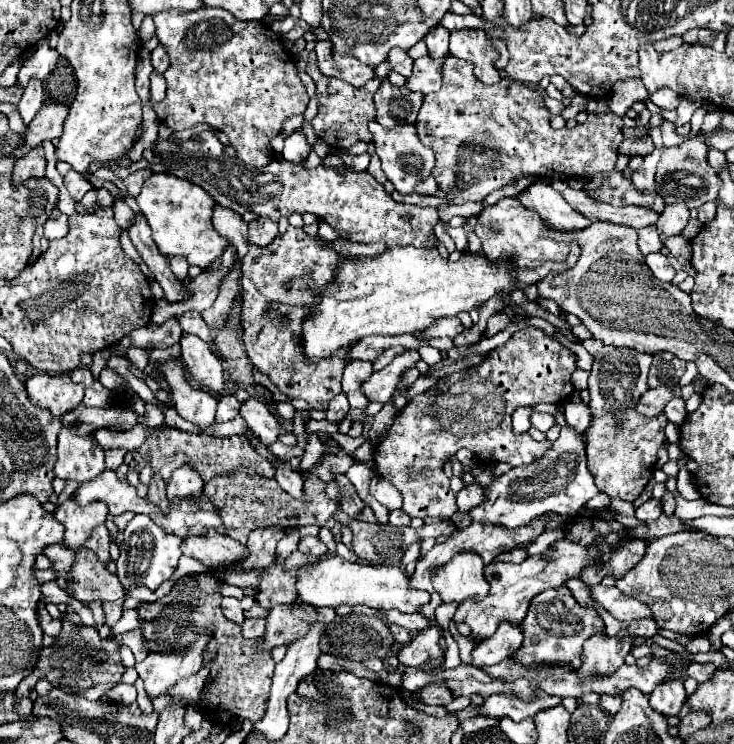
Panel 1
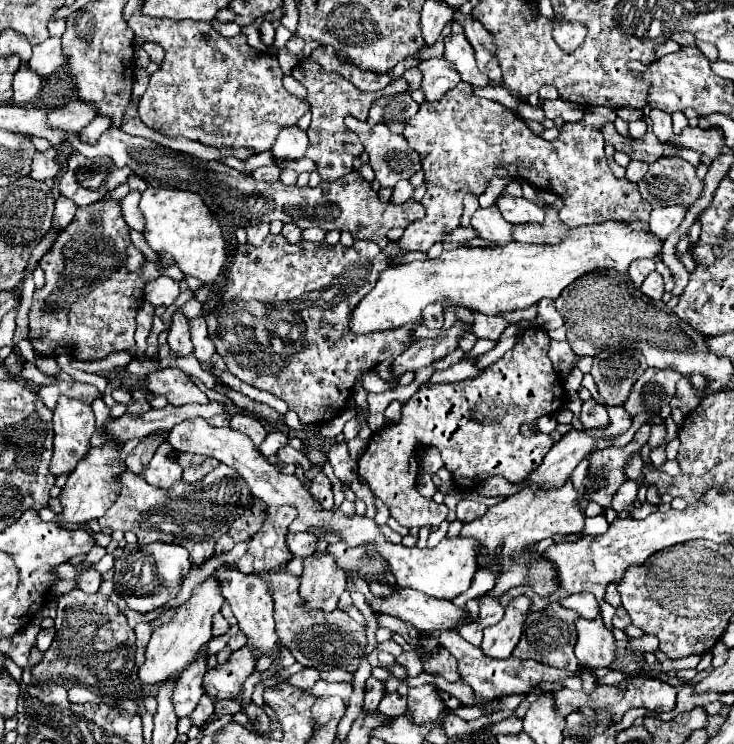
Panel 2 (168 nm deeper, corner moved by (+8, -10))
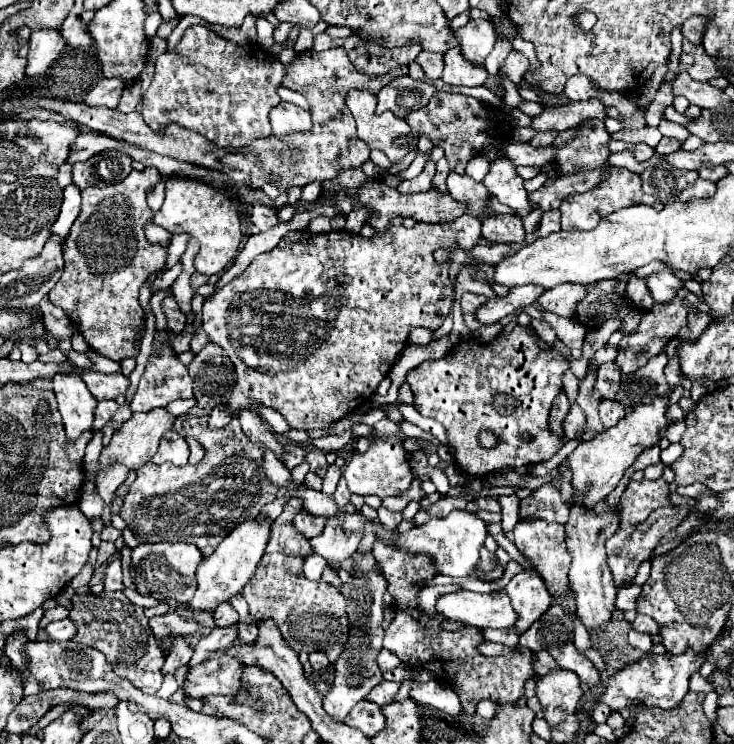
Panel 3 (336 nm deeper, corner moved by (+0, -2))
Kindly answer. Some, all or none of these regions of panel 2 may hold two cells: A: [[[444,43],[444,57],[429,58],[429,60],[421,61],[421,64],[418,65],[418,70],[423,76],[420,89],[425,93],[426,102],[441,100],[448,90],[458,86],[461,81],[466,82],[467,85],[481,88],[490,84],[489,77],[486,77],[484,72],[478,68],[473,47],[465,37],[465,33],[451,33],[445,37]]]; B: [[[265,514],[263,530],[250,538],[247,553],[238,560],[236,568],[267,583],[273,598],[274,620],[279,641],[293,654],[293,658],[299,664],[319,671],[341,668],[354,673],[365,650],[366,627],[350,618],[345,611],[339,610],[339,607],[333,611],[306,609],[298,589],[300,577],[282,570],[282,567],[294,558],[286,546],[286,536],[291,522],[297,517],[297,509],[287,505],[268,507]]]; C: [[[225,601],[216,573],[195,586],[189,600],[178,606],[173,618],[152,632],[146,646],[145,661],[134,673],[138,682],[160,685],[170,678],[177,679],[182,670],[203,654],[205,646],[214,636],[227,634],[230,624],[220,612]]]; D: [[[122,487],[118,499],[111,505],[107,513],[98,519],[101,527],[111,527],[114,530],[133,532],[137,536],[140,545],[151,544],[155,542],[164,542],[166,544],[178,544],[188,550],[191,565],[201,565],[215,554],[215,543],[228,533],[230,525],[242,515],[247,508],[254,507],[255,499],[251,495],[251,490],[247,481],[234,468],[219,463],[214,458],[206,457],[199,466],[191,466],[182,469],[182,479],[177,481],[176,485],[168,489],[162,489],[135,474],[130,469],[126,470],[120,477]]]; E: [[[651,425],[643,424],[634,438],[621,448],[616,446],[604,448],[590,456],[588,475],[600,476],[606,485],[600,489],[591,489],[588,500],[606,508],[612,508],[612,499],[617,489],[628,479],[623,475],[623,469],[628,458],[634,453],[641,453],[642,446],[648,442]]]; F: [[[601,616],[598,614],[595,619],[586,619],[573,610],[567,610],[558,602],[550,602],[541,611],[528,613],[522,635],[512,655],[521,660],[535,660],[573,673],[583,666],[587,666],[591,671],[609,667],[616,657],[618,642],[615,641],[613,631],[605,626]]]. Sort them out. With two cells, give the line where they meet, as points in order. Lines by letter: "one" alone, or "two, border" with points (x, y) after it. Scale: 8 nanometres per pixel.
A: two, border (444, 56), (453, 68), (462, 80)
B: two, border (281, 569), (261, 569), (251, 573)
C: two, border (219, 611), (211, 618), (211, 634), (213, 636)
D: two, border (219, 464), (198, 480), (189, 482), (182, 479)
E: one
F: two, border (578, 616), (574, 622), (576, 641), (573, 646), (573, 653), (580, 666)

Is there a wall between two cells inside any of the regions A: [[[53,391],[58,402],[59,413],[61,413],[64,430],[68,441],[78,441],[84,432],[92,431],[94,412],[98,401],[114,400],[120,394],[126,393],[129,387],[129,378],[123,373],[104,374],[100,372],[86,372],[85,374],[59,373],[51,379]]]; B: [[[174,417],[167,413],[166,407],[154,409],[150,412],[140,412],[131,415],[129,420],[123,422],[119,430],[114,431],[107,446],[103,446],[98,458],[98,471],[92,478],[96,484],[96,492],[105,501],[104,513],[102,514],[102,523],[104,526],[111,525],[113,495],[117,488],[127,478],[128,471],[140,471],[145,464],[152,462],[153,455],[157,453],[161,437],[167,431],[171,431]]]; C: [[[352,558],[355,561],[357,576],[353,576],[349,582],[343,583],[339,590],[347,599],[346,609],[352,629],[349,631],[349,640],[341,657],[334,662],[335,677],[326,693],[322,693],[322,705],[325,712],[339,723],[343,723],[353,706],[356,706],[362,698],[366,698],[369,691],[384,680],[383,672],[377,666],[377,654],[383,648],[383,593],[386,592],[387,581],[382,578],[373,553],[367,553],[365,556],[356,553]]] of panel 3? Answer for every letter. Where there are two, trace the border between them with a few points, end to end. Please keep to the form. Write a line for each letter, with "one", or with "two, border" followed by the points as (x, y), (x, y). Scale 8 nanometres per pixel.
A: two, border (81, 374), (82, 381), (97, 401)
B: two, border (128, 470), (124, 465), (115, 462), (97, 472)
C: one

